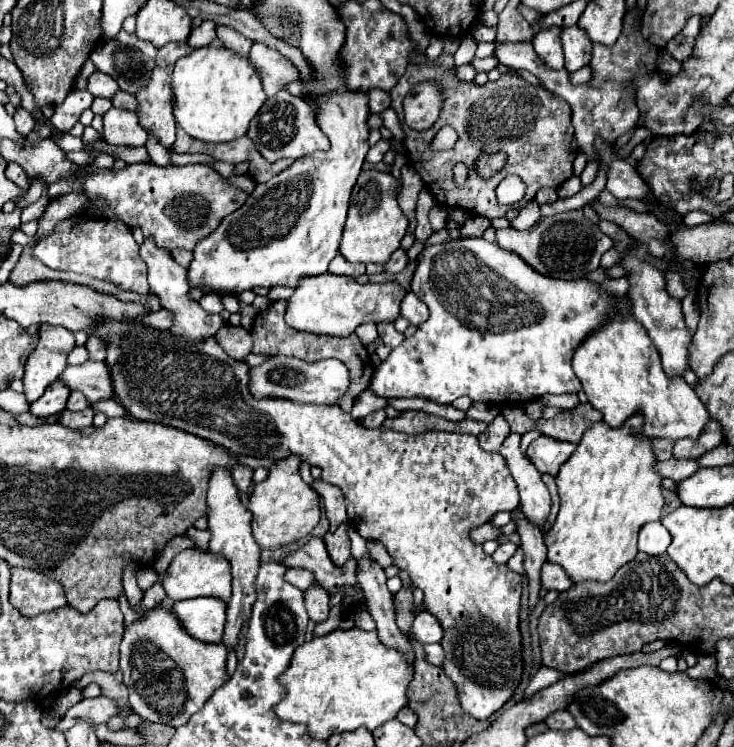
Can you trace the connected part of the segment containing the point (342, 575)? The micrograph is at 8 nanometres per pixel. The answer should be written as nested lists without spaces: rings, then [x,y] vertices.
[[[311,537],[305,545],[299,545],[295,551],[289,551],[281,563],[285,567],[303,567],[303,569],[313,571],[319,585],[329,595],[335,595],[345,585],[357,587],[355,559],[349,559],[343,567],[335,567],[333,561],[329,559],[323,537]]]

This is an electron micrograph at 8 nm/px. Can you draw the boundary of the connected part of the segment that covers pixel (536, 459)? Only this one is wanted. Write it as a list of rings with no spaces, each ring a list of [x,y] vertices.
[[[541,435],[527,447],[527,455],[541,473],[557,475],[559,467],[573,455],[577,445]]]

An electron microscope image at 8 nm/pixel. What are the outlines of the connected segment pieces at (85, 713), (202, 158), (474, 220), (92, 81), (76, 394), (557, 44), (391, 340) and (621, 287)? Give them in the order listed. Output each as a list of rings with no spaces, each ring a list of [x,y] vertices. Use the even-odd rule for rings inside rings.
[[[109,697],[83,699],[81,703],[73,705],[67,711],[67,715],[57,723],[57,729],[65,731],[81,721],[89,721],[93,725],[99,725],[99,723],[105,723],[105,721],[109,721],[109,717],[115,717],[119,713],[121,713],[121,709],[117,707],[117,701],[113,701]]]
[[[171,151],[171,163],[178,166],[188,164],[206,164],[211,166],[215,159],[207,154],[178,154]]]
[[[471,215],[461,227],[461,237],[481,237],[487,227],[491,227],[491,219],[481,215]]]
[[[95,71],[93,77],[89,77],[89,85],[87,85],[87,91],[93,93],[95,97],[105,97],[105,99],[111,99],[113,91],[119,89],[119,85],[105,73],[99,73]]]
[[[73,391],[71,393],[71,397],[69,397],[69,401],[67,401],[67,409],[69,411],[81,411],[81,409],[85,409],[89,403],[87,403],[87,399],[85,399],[85,395],[81,393],[81,391]]]
[[[545,27],[541,29],[535,39],[533,47],[537,55],[549,65],[551,69],[563,69],[563,51],[561,51],[561,27]]]
[[[381,323],[381,325],[377,325],[377,329],[379,329],[379,337],[381,337],[381,341],[385,343],[385,345],[389,345],[389,347],[397,347],[397,345],[401,345],[403,341],[405,341],[405,335],[403,333],[399,333],[397,329],[395,329],[395,325],[393,323]]]
[[[621,277],[621,279],[609,279],[609,281],[605,281],[603,289],[611,291],[611,293],[617,293],[617,295],[627,295],[627,291],[631,289],[631,285],[629,285],[627,277]]]

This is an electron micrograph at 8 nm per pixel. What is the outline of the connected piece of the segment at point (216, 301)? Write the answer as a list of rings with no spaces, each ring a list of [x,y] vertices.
[[[207,293],[207,295],[203,295],[203,297],[199,299],[199,303],[201,303],[201,307],[203,307],[205,311],[209,311],[209,313],[221,313],[221,311],[223,311],[221,297],[219,297],[219,295]]]

